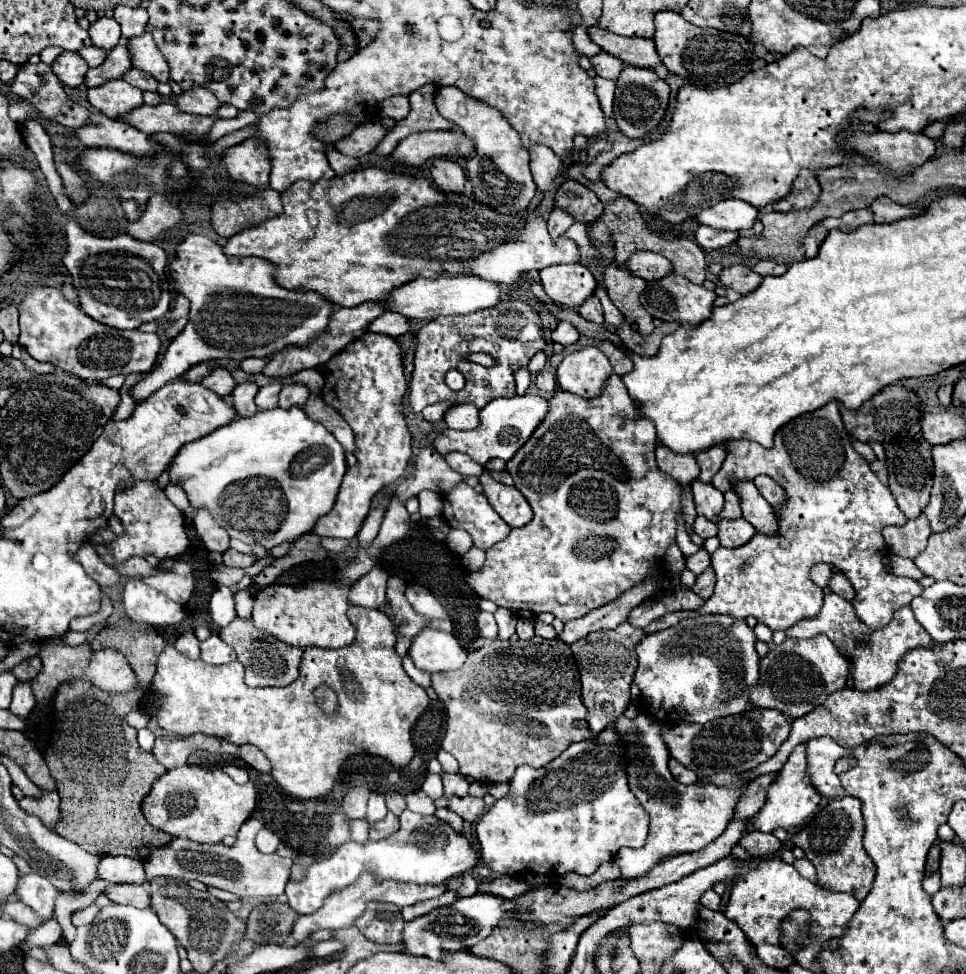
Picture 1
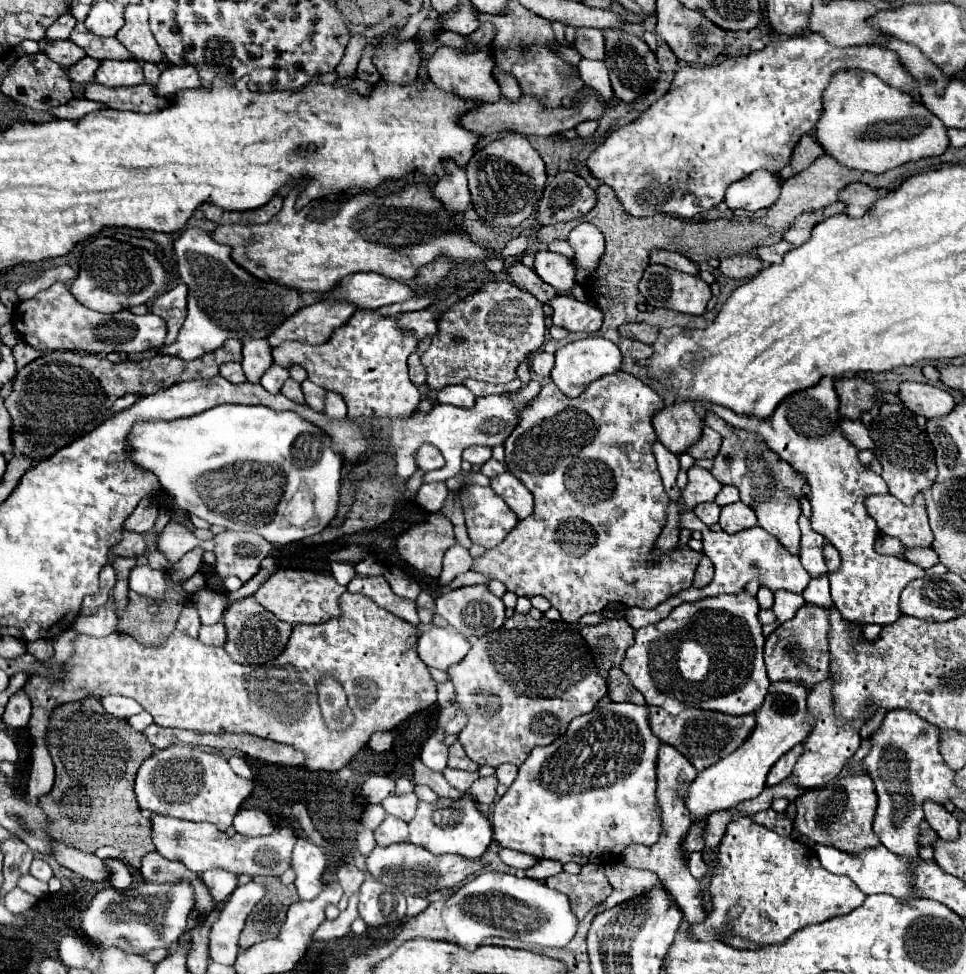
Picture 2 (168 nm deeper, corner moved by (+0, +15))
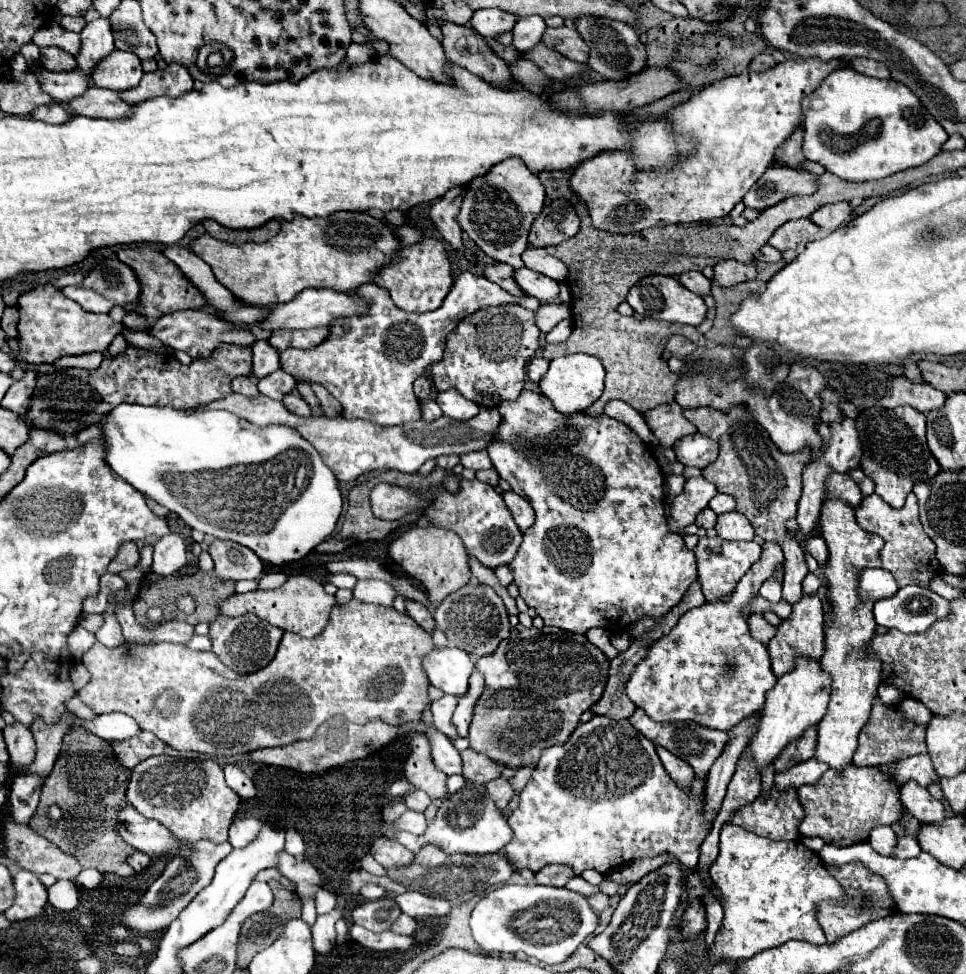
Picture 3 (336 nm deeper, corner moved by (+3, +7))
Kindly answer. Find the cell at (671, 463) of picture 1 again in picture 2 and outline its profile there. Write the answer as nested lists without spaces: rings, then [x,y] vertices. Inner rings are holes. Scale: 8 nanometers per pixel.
[[[678,402],[652,418],[652,426],[658,440],[674,454],[684,454],[692,444],[698,442],[704,422],[694,410],[692,402]]]

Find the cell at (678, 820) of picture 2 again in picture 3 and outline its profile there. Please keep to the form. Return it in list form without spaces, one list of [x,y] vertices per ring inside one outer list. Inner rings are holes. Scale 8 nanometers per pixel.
[[[661,746],[657,748],[657,754],[659,754],[663,766],[667,768],[669,776],[671,776],[671,778],[681,786],[681,788],[687,788],[687,786],[691,784],[693,776],[695,776],[693,768],[691,768],[687,762],[683,762],[681,758],[677,758],[675,754],[671,754],[669,750],[663,750]]]

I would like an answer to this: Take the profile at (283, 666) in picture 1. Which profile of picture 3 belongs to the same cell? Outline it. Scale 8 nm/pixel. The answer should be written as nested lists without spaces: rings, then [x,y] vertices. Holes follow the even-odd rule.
[[[243,614],[237,618],[219,616],[209,624],[209,638],[213,642],[213,652],[225,666],[235,670],[237,674],[251,674],[257,672],[259,668],[265,668],[273,660],[281,636],[283,636],[281,628],[263,622],[255,614]]]

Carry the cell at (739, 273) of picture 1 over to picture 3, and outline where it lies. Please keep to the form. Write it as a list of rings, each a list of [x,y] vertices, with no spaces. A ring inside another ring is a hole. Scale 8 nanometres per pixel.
[[[723,260],[715,264],[715,282],[719,286],[735,286],[747,280],[755,280],[755,264],[741,264],[735,260]]]

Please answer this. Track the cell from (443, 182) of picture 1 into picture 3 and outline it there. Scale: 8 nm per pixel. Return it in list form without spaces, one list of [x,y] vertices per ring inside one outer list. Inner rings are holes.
[[[453,188],[441,200],[433,202],[433,208],[431,208],[431,220],[433,220],[435,228],[441,232],[441,236],[447,240],[447,244],[451,246],[451,250],[455,254],[465,254],[465,246],[463,246],[463,238],[461,238],[463,230],[455,222],[463,194],[465,194],[463,188]]]

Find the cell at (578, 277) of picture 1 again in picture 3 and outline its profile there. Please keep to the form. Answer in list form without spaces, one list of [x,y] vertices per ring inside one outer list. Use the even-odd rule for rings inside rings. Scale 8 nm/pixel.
[[[519,268],[513,272],[513,278],[517,282],[517,286],[527,294],[537,298],[541,304],[553,302],[559,294],[559,282],[555,282],[553,278],[541,276],[539,272],[533,272],[529,268]]]

